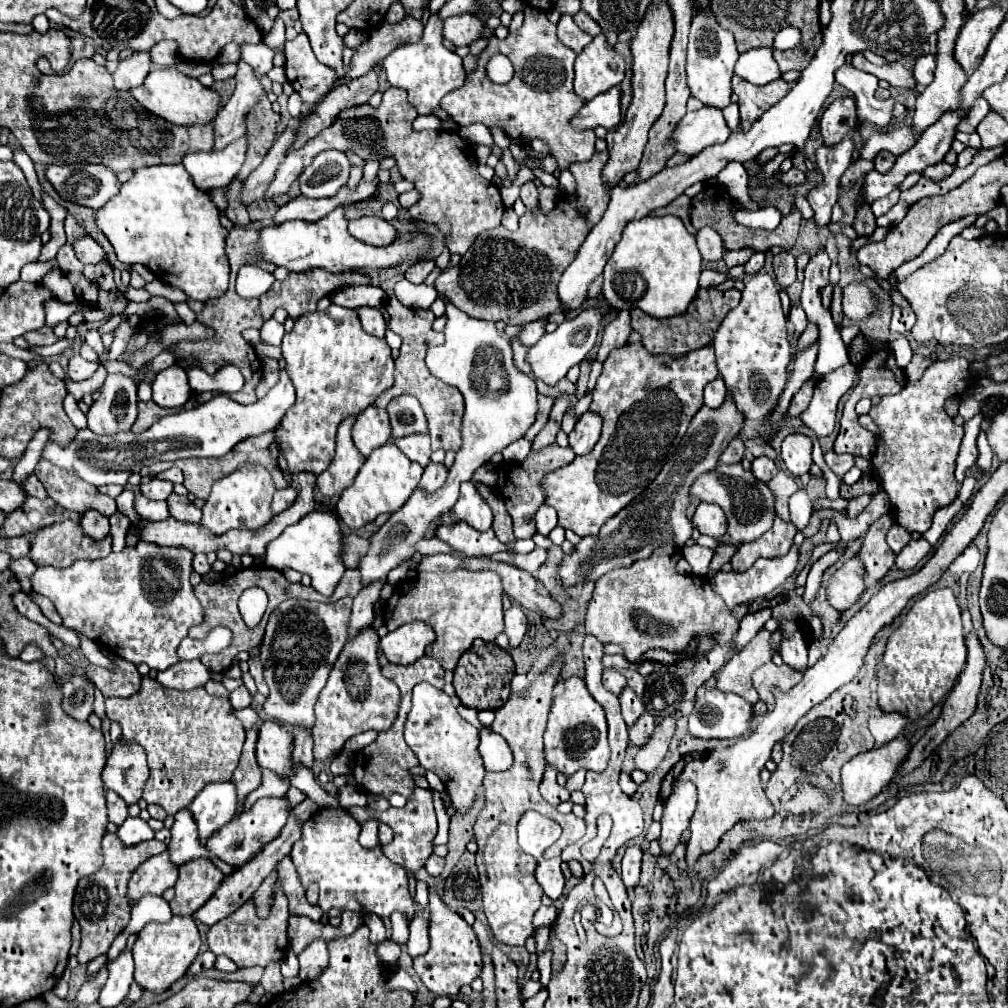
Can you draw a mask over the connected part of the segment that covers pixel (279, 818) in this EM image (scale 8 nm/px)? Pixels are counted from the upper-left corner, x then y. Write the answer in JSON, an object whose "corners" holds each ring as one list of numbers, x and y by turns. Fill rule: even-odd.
{"corners":[[279,797,279,799,259,799,255,803,255,807,251,807,249,811,245,811,241,817,233,819,231,823,227,823,223,829,219,829,209,841,207,841,207,849,219,857,221,861,233,865,233,867,241,867,245,865,255,853,259,853,269,841,273,841,281,829,287,823,287,817,291,813,289,801,287,797]]}

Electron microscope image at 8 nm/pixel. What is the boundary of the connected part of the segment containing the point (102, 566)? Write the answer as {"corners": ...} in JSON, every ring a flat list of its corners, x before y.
{"corners":[[139,541,135,547,125,547,121,553,111,553,109,557,97,561,75,561,67,569,39,567,31,575,31,585,35,593,53,601,63,619,63,627,93,639,117,657,131,663,147,663,155,671,165,671,167,667,179,663,177,647,181,639,187,637,187,631,203,621,203,607,189,583,193,573,191,561,193,553,183,547,159,547]]}

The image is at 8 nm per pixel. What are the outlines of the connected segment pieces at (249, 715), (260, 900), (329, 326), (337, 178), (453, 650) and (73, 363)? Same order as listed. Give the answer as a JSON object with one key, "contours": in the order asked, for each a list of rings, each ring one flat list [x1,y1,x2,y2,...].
{"contours":[[[247,707,247,709,239,709,239,711,235,711,235,709,233,709,233,713,235,713,235,715,237,715,237,719,243,723,243,727,245,727,245,729,249,729,249,727,257,725,257,721,259,721,257,713,255,713,251,707]],[[273,871,269,877,265,877,265,881,261,883,261,887,253,895,253,901,257,905,259,917,267,917,267,911,271,911,271,899,275,895,275,881,277,881,277,875]],[[333,303,323,313,315,311,303,315,303,319,297,319,293,331,283,337,281,349,287,361,285,369,297,391,297,401,291,407,291,411,283,415,281,425,275,429,275,443,283,449,283,457,291,473,307,471,319,475,329,467,331,459,335,457,335,433,339,423,373,405,375,399,393,385,391,347,387,345,385,339,379,339,363,331,355,309,347,309]],[[323,151,301,173,301,195,319,199,333,197,349,179,349,159,343,151]],[[457,569,443,575,417,575,399,583,385,605,385,625,389,631,403,623,423,621,435,631,435,643,427,645,425,655,435,657,447,671,453,671,459,657,471,647,475,639,495,641,503,633,503,585,493,571]],[[75,355,75,357,69,359,69,369,67,369,67,373,69,373,69,379,73,379,73,381,83,381,83,379,89,379,89,377,97,371,97,367,99,367,97,361,91,363,91,361,85,361,81,355]]]}

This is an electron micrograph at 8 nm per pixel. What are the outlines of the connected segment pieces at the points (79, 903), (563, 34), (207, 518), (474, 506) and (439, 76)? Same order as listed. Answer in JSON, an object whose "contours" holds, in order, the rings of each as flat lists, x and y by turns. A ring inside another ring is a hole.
{"contours":[[[107,833,103,837,105,863,93,879,79,881,79,889,77,889,77,897,75,897,75,905,73,905,75,919,81,925,81,947,79,947,79,953,77,953,81,965,89,963,97,955,107,953,113,939,127,927,129,917,131,917,129,895,127,895,129,877,139,867,139,863,143,863,145,859,149,859,153,855,159,855,163,851,167,851,167,845,157,841,157,839,137,843,135,847,127,847,127,845,121,843,121,839,115,833]],[[563,15,561,21,557,23,557,37,563,45,567,45,569,49,573,49,575,53,581,53,583,47,587,47,587,43,591,43,591,35,587,35,585,31,581,31,573,19,569,15]],[[259,465,239,467,231,475,213,483,211,495,203,507,201,525,213,531,215,535,223,535,229,529,249,529,249,531,261,529,273,519,271,515,273,493,275,493,275,483,271,473,265,467]],[[471,481,461,485,461,495,459,495,459,501,455,503,455,507,448,513,438,517,436,523,434,521,431,523,427,529,426,538,431,539,434,537,439,526,448,525,458,520,469,523,477,531,491,529,493,513,489,509,489,505,485,503,485,499,477,493,477,489]],[[433,13,425,25,425,33,419,43,401,45,383,59,383,67,385,67,389,83,393,87,405,89,409,93,409,103,421,115,429,115,433,109,439,107,439,101,447,93,463,87,463,83,465,83,465,71,461,65,461,57,457,53,445,49,445,45,443,45,441,23,443,21,439,19,439,15]]]}

